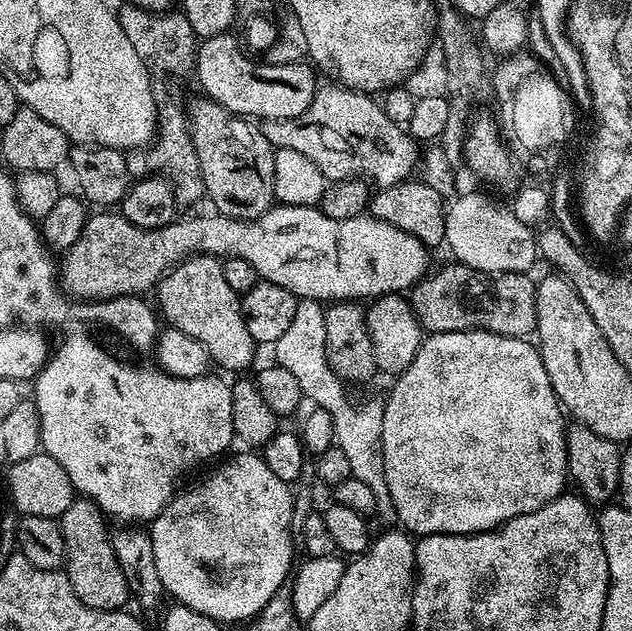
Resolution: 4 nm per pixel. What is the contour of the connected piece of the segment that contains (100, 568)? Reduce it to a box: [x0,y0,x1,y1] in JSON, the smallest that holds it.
[59,498,130,611]

